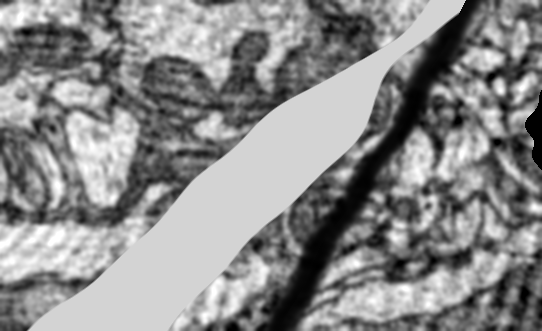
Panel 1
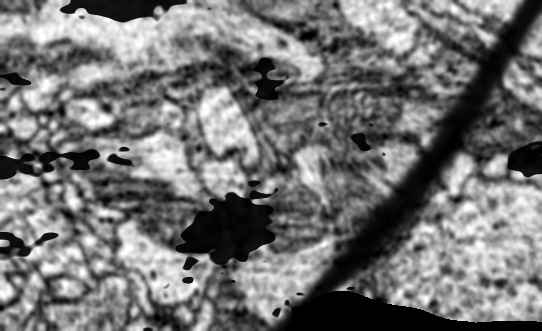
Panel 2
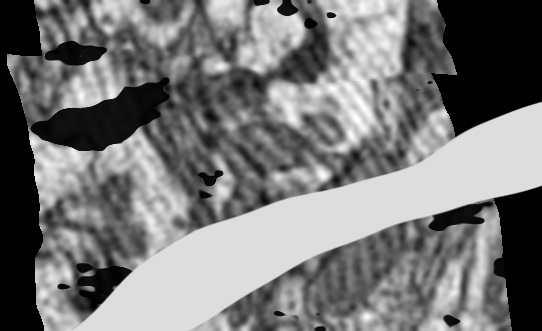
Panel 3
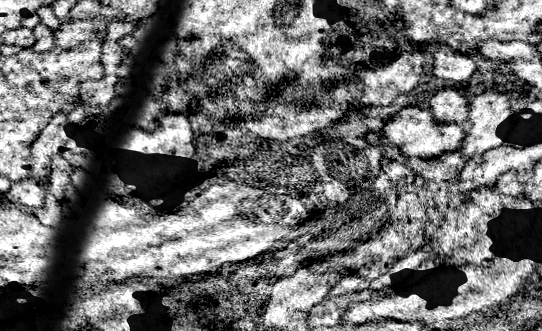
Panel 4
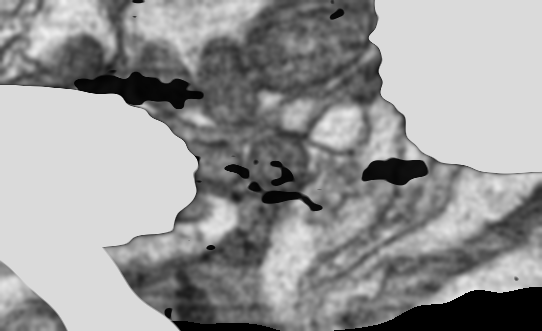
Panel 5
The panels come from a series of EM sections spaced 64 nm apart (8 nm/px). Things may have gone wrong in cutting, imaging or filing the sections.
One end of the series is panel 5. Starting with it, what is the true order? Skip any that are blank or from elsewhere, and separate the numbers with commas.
5, 2, 1, 4, 3

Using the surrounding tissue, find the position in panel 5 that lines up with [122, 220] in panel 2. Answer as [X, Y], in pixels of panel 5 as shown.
[26, 63]

